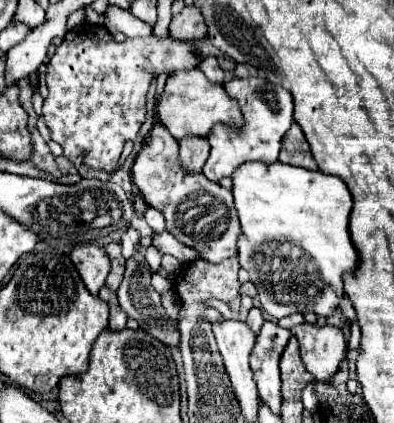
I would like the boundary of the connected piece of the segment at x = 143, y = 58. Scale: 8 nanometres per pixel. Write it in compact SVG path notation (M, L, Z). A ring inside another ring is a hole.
M90 22L80 24L74 30L68 30L62 44L56 48L48 62L46 84L48 98L44 100L42 116L44 124L50 130L50 138L58 142L64 150L66 158L76 158L84 154L84 164L94 170L114 172L120 152L126 140L134 140L142 122L146 120L146 92L152 78L158 74L170 74L176 70L192 70L202 62L202 54L198 52L194 42L180 42L172 38L126 38L124 42L116 42L112 34L104 26L96 26Z

